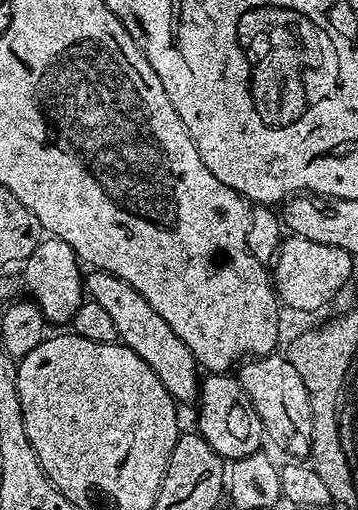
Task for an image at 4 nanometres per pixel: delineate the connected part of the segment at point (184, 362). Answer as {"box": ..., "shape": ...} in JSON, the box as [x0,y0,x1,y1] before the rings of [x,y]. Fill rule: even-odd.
{"box":[86,270,202,405],"shape":[[[92,270],[89,273],[86,276],[87,295],[110,313],[120,335],[119,343],[134,350],[134,354],[138,354],[138,358],[142,358],[142,362],[146,362],[146,366],[158,374],[158,382],[166,386],[173,400],[181,405],[188,404],[191,400],[193,403],[200,395],[202,376],[186,342],[182,342],[182,338],[178,338],[178,334],[166,326],[166,321],[158,314],[158,310],[154,310],[154,306],[150,306],[150,302],[146,302],[146,298],[142,298],[134,286],[130,286],[130,282],[109,272]]]}

